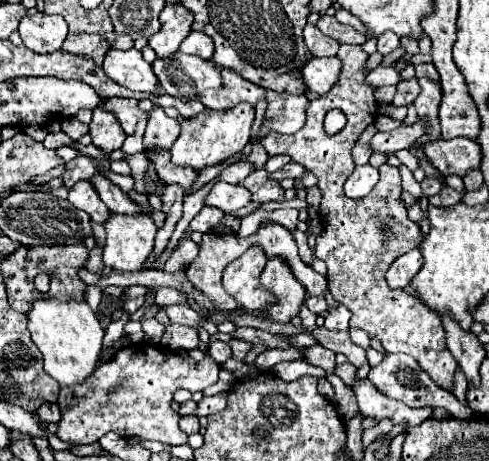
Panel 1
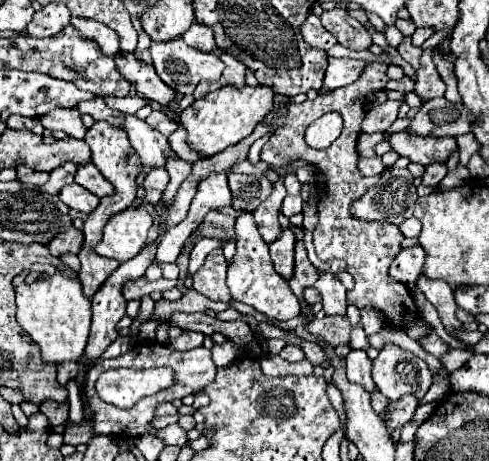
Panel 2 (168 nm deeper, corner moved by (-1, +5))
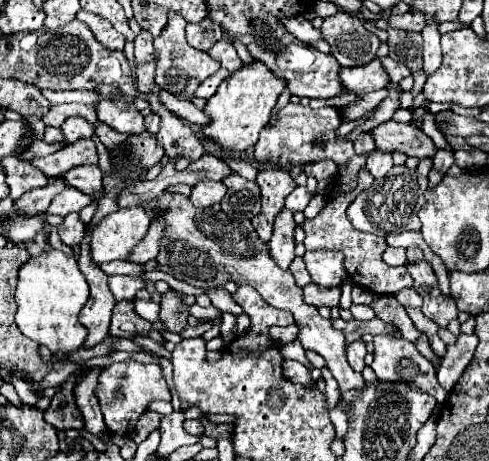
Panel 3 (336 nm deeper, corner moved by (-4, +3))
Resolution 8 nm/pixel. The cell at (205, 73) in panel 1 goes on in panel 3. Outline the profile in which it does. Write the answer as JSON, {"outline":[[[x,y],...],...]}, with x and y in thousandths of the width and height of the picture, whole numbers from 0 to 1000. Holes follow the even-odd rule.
{"outline":[[[348,35],[331,78],[315,82],[315,104],[319,104],[319,182],[368,213],[393,213],[397,195],[434,161],[446,156],[450,139],[425,117],[409,113],[393,100],[384,100],[380,78],[376,78],[376,56],[380,48],[372,35]]]}

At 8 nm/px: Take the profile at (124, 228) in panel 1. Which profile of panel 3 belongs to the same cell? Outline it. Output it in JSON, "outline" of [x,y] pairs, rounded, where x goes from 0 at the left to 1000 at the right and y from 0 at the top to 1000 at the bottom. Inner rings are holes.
{"outline":[[[245,451],[188,499],[188,564],[200,573],[262,564],[274,534],[303,508],[307,464],[294,451]]]}

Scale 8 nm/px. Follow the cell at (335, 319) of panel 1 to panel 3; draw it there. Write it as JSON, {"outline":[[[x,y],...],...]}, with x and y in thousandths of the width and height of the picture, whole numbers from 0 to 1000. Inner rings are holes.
{"outline":[[[683,542],[626,547],[622,568],[626,568],[626,581],[638,599],[638,612],[658,620],[658,625],[695,620],[708,603],[699,547],[683,547]]]}

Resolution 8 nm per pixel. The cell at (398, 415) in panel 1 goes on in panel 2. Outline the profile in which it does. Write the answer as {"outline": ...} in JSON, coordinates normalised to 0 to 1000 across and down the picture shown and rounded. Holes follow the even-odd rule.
{"outline":[[[718,759],[706,785],[710,785],[710,820],[718,820],[718,829],[738,833],[751,850],[763,850],[771,842],[759,820],[759,781],[751,777],[746,759]]]}

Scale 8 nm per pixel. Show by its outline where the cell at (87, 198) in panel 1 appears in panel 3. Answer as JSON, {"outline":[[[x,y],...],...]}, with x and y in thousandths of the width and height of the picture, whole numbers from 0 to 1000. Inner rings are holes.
{"outline":[[[139,403],[139,408],[127,412],[127,421],[119,421],[119,425],[106,434],[98,460],[102,460],[102,464],[119,464],[119,469],[135,469],[135,464],[143,464],[143,460],[164,460],[168,451],[176,451],[176,447],[188,443],[188,438],[192,438],[192,430],[184,430],[180,421],[168,421],[164,412]]]}

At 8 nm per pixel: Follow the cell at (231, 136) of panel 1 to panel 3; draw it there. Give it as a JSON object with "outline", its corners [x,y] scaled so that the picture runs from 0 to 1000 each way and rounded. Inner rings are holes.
{"outline":[[[519,134],[515,143],[491,148],[450,182],[434,213],[421,217],[417,243],[429,252],[429,265],[413,273],[413,291],[466,330],[499,330],[507,317],[524,312],[532,282],[548,269],[552,239],[581,191],[581,174],[569,174],[540,139]]]}

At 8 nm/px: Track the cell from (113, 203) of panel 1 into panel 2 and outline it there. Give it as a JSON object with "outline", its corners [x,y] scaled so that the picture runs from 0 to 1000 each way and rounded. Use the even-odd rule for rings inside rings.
{"outline":[[[186,351],[157,364],[153,395],[202,430],[231,421],[231,403],[211,386],[211,377],[202,377],[202,369],[194,369],[194,356],[186,356]]]}

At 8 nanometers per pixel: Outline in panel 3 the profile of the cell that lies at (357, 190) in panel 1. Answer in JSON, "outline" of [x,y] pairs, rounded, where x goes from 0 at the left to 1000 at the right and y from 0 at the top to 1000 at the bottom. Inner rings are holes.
{"outline":[[[777,325],[761,330],[761,334],[753,338],[753,351],[748,351],[748,369],[753,369],[765,386],[789,382],[789,373],[793,373],[802,360],[806,360],[806,356],[802,356],[802,334],[777,330]]]}

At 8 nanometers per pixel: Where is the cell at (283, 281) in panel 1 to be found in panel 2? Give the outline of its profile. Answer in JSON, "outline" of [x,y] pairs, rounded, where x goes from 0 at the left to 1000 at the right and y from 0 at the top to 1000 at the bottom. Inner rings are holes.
{"outline":[[[583,495],[575,512],[550,529],[562,590],[587,607],[599,599],[599,538],[603,538],[603,508],[591,495]]]}

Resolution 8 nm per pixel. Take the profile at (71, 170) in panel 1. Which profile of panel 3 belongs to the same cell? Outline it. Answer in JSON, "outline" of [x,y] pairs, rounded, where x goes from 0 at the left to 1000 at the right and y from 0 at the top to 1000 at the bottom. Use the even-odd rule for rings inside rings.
{"outline":[[[119,386],[115,395],[102,395],[102,399],[86,403],[86,408],[53,416],[45,430],[33,434],[37,460],[49,460],[53,469],[70,469],[78,460],[94,460],[98,447],[102,447],[102,438],[106,438],[106,430],[115,421],[123,421],[131,408],[135,408],[135,390]]]}

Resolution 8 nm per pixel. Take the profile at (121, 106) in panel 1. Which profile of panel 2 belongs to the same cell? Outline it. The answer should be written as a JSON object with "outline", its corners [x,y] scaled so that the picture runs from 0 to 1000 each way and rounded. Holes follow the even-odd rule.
{"outline":[[[207,208],[190,213],[190,217],[178,217],[178,221],[162,221],[162,247],[182,247],[190,260],[215,260],[231,273],[247,273],[252,269],[252,243],[239,243],[231,234],[223,234],[215,226],[215,217]]]}

